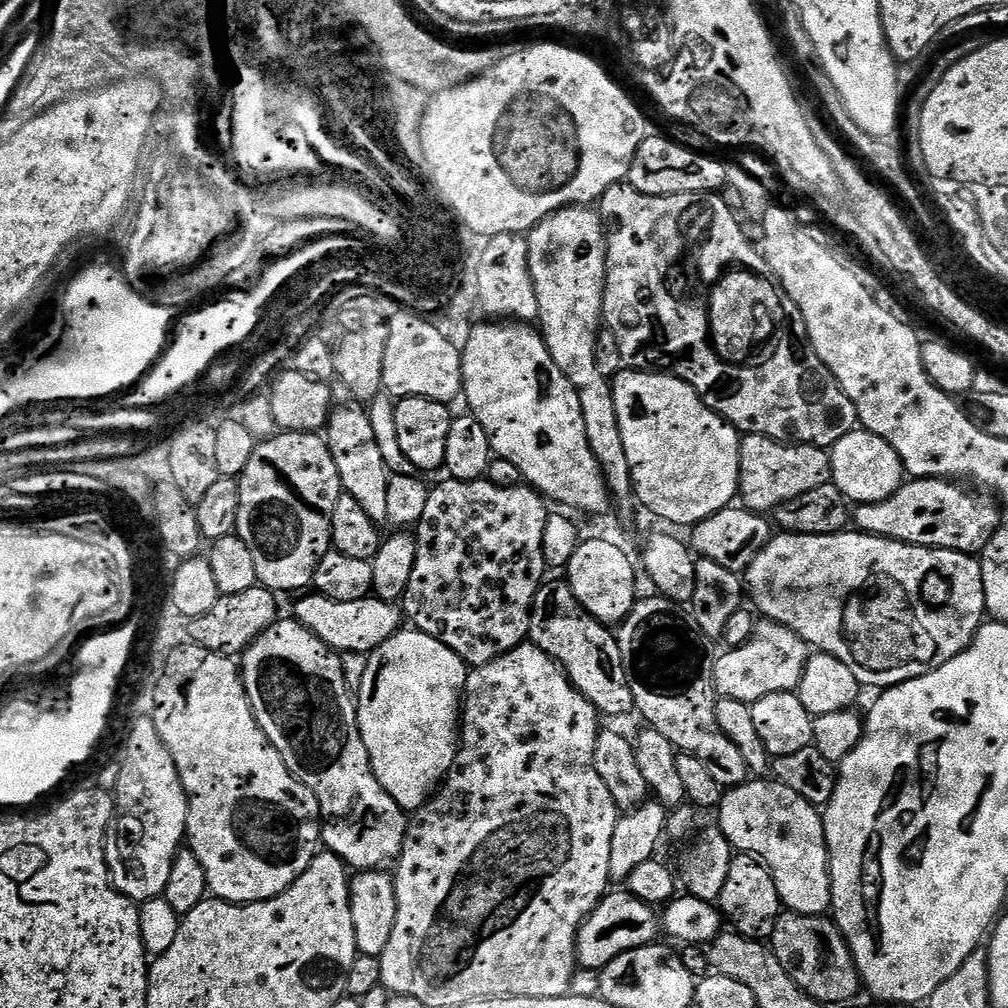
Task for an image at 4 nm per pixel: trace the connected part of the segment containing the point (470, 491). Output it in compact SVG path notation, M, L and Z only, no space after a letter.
M444 478L440 485L433 487L428 494L426 510L422 514L420 523L415 525L416 557L414 558L414 570L410 574L410 586L406 586L406 594L402 601L402 612L405 617L412 619L411 627L418 632L430 634L430 638L438 638L454 654L458 654L469 666L479 666L514 650L519 644L529 639L528 627L530 626L530 614L532 603L538 594L541 584L546 579L546 565L542 554L542 534L546 534L546 522L550 515L549 505L545 497L531 486L504 487L492 484L487 478L474 481L458 481Z

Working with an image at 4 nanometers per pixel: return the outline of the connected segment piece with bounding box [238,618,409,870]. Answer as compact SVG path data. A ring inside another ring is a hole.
M280 618L277 619L276 623L271 624L269 628L247 648L242 654L242 659L239 661L238 667L240 677L244 680L244 689L246 690L246 698L250 702L250 710L254 714L258 726L264 731L266 738L274 746L274 750L278 750L278 754L282 754L282 762L286 762L290 774L294 774L294 778L298 778L302 781L318 798L320 819L323 824L323 847L327 849L327 851L333 852L339 860L344 861L349 869L352 870L380 870L385 866L391 865L393 861L399 857L400 851L404 846L409 817L406 815L404 809L398 806L398 802L394 802L394 798L390 798L390 794L386 794L386 790L378 783L376 775L372 773L372 763L368 757L366 746L362 742L360 723L356 720L356 700L354 699L353 693L348 689L347 680L343 674L343 662L341 657L337 655L333 649L329 648L328 645L323 644L309 628L302 627L299 620L295 618L289 618L289 620Z

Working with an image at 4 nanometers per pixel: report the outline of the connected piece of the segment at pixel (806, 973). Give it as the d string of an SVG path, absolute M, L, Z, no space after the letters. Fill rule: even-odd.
M781 911L770 938L770 947L778 962L782 962L782 970L786 970L798 987L821 1006L844 1004L862 992L860 971L856 969L848 942L827 915L803 916Z

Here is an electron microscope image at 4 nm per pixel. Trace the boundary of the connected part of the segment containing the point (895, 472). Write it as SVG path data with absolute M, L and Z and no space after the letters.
M857 430L846 434L846 438L842 438L831 448L830 455L831 483L836 484L838 490L842 490L842 494L853 505L882 502L895 494L900 485L905 483L904 463L900 461L890 442L878 438L878 434L873 432Z

